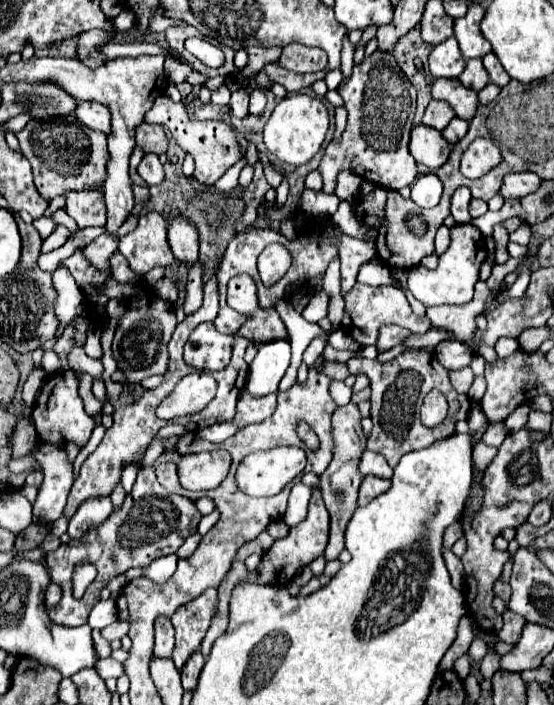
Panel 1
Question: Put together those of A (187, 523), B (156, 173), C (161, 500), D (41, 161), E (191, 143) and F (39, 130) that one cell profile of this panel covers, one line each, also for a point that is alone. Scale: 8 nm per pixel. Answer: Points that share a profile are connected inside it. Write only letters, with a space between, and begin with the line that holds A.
A C
B
D F
E

